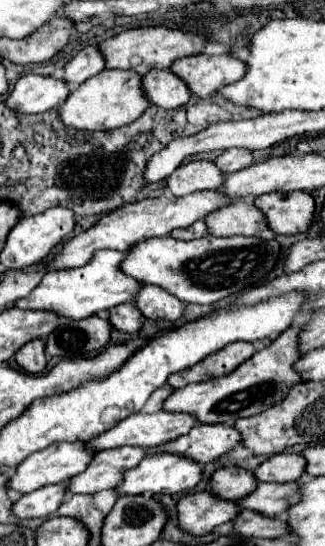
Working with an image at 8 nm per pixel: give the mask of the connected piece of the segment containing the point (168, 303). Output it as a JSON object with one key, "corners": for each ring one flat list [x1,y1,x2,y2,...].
{"corners":[[143,285,139,289,139,295,135,297,135,307,139,307,145,319,177,323,183,317,185,303,175,299,173,295,167,295,167,291,163,291,161,287]]}

